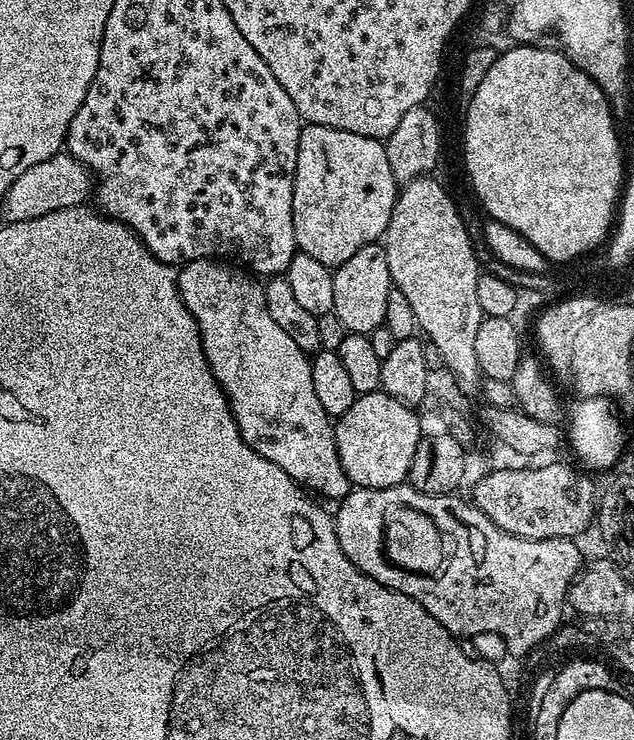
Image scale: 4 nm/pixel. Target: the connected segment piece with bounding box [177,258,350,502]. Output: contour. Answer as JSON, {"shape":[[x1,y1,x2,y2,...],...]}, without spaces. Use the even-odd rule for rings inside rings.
{"shape":[[210,258,187,261,177,273,177,288,196,320,208,368,224,391,240,436,262,458,274,462,274,466,282,466,282,470,286,470,286,474,305,489,333,496,336,502,343,500,350,491,350,485,340,469,333,421,314,395,309,353,298,350,296,343,278,327,278,322,270,318,263,285,251,273,222,264,225,263]]}

